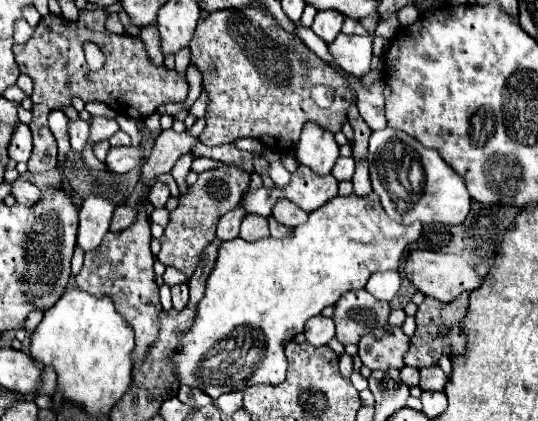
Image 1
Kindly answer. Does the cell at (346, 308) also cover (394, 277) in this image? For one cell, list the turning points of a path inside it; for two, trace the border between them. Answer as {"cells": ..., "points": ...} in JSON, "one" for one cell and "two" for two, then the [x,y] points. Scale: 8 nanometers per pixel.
{"cells":"two","points":[[365,289],[368,292],[371,292],[374,298],[389,303]]}

